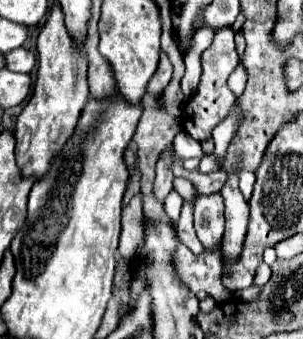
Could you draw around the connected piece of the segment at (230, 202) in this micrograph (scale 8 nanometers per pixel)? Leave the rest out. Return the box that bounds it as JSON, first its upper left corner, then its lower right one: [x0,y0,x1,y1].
[222,171,248,265]

